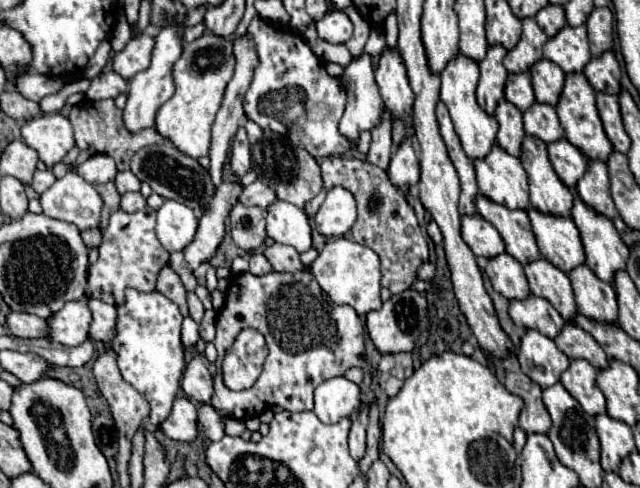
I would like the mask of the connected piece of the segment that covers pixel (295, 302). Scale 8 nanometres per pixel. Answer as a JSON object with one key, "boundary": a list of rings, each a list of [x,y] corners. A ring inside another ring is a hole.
{"boundary":[[[300,270],[298,274],[270,272],[266,276],[254,276],[248,272],[238,274],[228,286],[224,308],[218,312],[214,346],[218,350],[218,376],[214,380],[216,392],[212,396],[212,406],[218,414],[238,420],[260,416],[276,404],[288,412],[312,410],[312,392],[320,382],[344,376],[352,366],[366,366],[364,326],[360,316],[352,306],[332,304],[326,294],[322,294],[318,282],[314,282],[310,270]],[[244,328],[256,328],[268,344],[264,370],[258,378],[258,394],[254,388],[234,392],[222,382],[222,358]]]}

